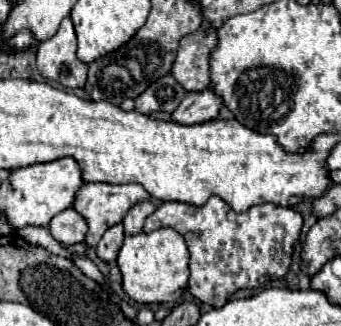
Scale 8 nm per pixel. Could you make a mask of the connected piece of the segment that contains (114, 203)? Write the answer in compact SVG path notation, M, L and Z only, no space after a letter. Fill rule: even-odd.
M85 183L85 187L81 187L81 191L77 191L77 199L73 201L73 209L83 215L83 219L87 221L89 233L85 237L85 243L95 247L101 239L101 235L111 227L123 221L123 217L127 215L127 211L139 203L151 199L151 195L137 183L127 183L127 185L111 185L111 183Z

